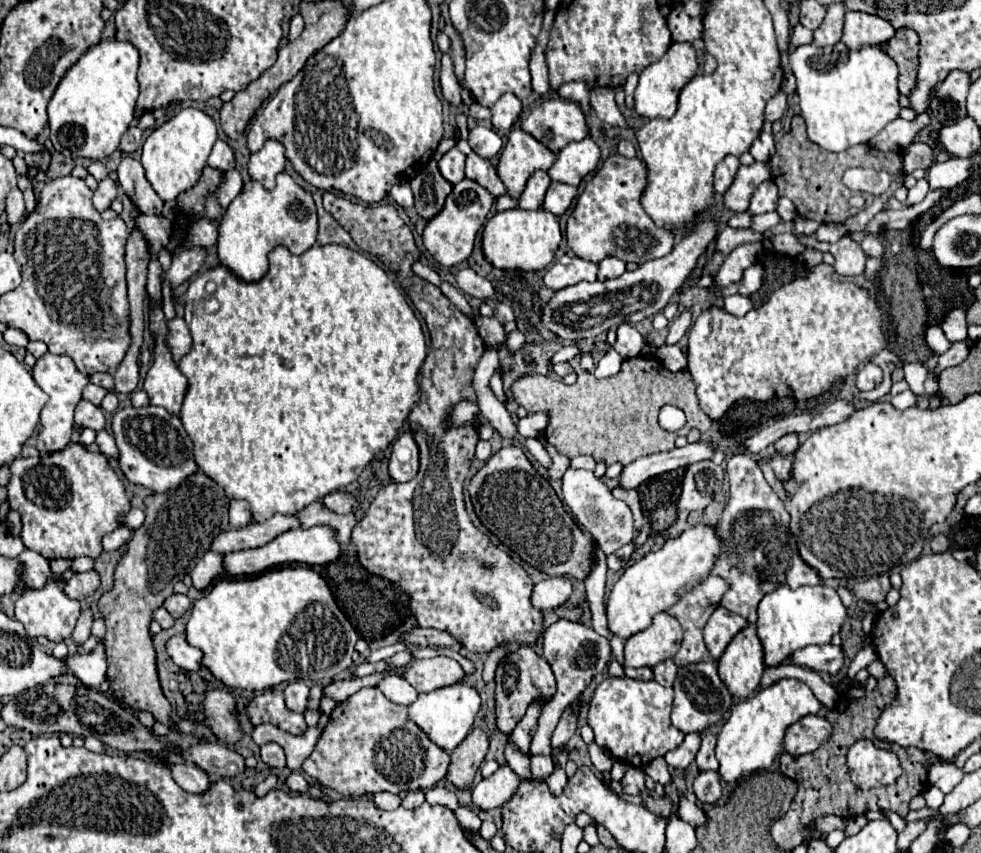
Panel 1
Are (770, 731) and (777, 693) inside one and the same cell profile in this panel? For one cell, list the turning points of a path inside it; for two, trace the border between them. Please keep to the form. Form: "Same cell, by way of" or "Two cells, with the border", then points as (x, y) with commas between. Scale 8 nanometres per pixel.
Same cell, by way of (772, 731)

